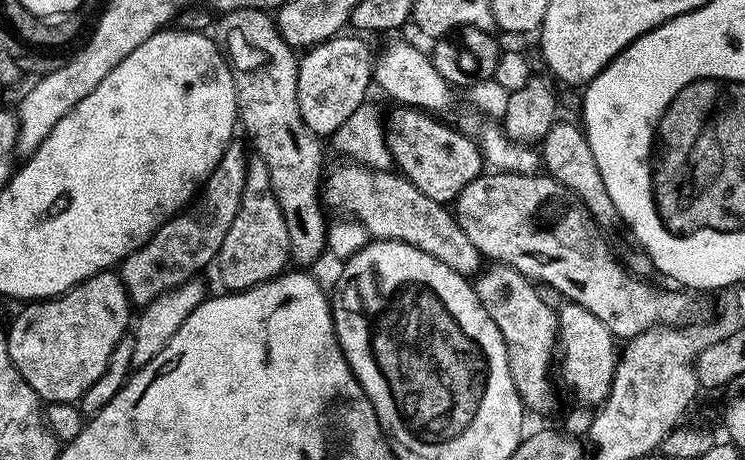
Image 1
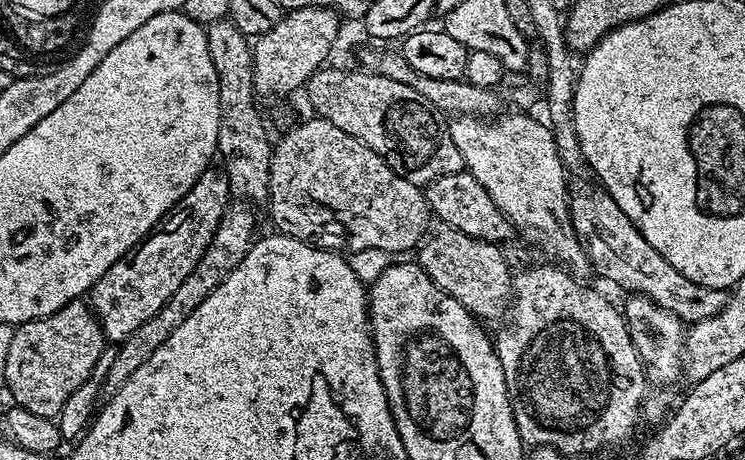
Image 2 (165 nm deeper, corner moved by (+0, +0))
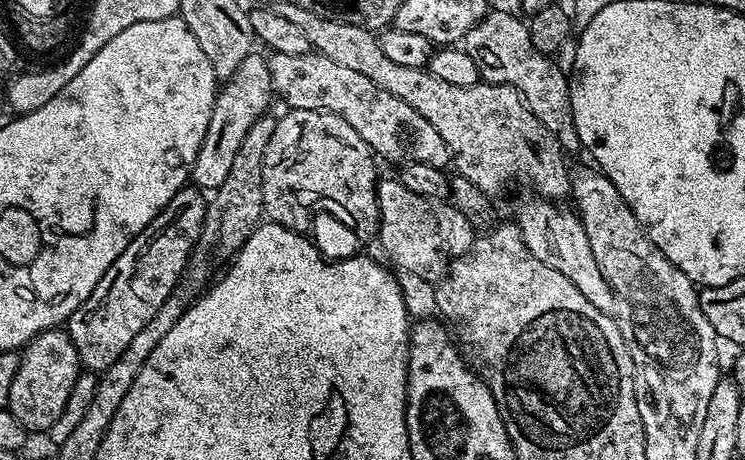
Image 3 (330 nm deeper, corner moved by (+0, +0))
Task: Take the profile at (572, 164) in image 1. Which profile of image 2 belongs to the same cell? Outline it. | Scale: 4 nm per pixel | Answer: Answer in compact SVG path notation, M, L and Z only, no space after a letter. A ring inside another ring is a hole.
M595 179L580 180L571 185L568 194L568 209L572 215L572 225L580 239L588 263L593 269L597 268L606 279L620 288L629 288L632 294L639 294L650 298L662 310L670 310L683 320L685 325L691 326L718 314L726 306L729 293L722 288L702 286L698 282L690 282L686 274L674 270L650 242L626 218L622 206L614 202L614 198Z

